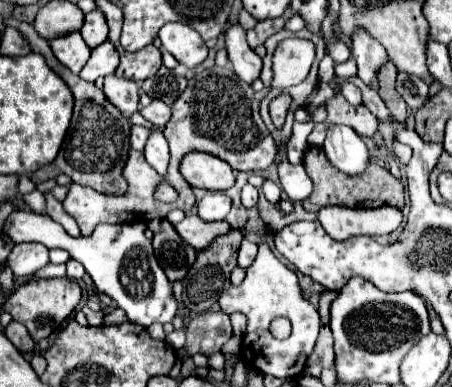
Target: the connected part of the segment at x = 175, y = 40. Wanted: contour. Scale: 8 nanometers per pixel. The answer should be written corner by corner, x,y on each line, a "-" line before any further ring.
169,22
159,30
158,37
163,42
163,48
187,68
195,68
207,58
207,46
203,38
187,24

